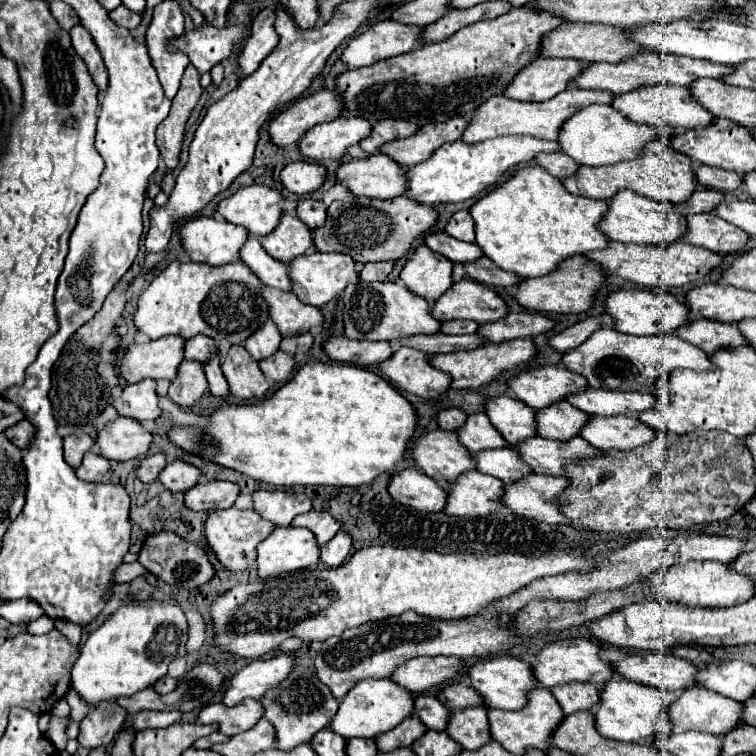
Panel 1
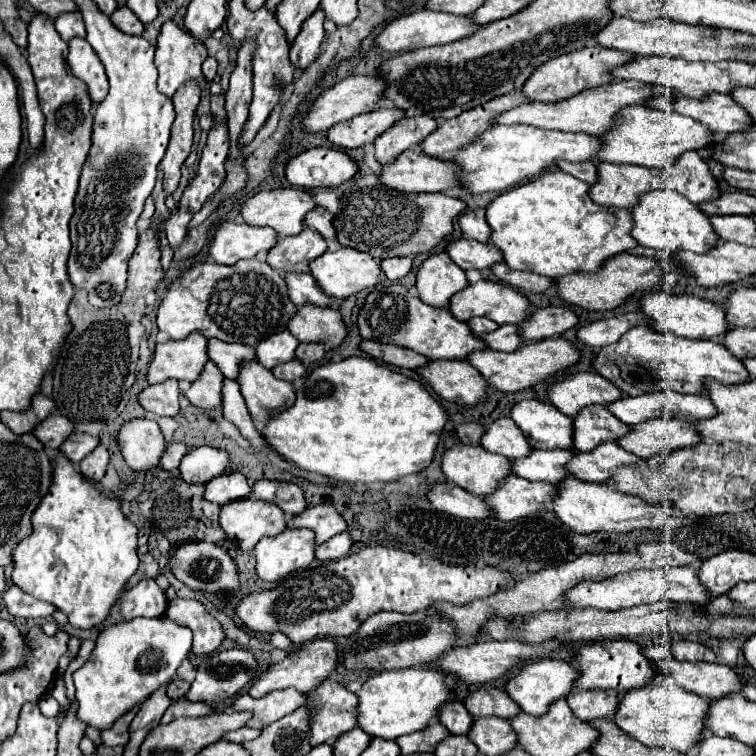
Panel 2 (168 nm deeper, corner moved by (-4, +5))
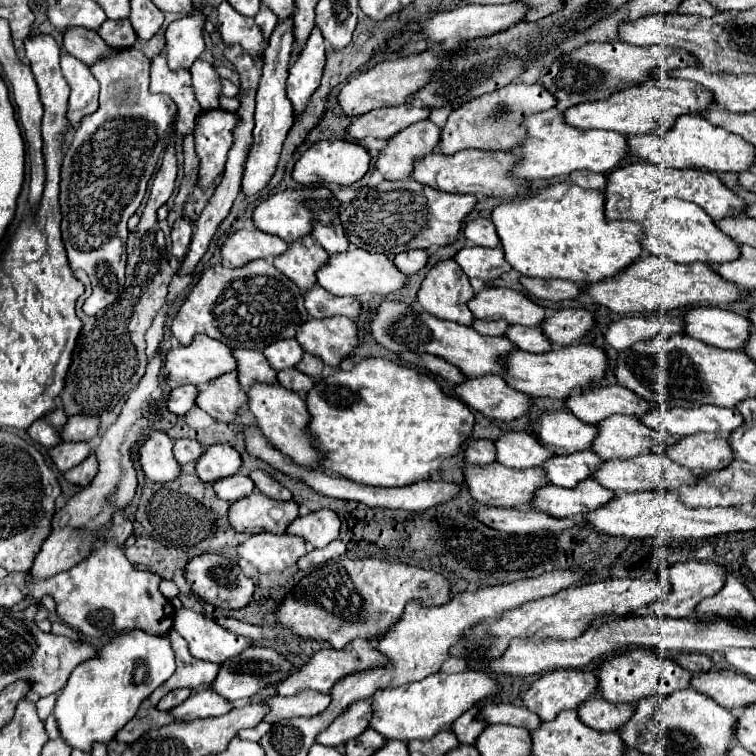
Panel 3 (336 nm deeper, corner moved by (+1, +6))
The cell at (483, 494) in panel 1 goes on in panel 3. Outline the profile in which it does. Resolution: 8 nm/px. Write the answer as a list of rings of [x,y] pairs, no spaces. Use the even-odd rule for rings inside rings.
[[[587,479],[573,489],[547,485],[535,493],[533,507],[553,517],[583,517],[615,499],[615,491],[605,489],[595,479]]]

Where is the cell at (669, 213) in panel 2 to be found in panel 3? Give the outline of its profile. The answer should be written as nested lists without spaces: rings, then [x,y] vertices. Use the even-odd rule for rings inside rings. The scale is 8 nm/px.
[[[665,199],[659,209],[655,209],[649,219],[643,223],[643,249],[649,255],[665,255],[677,263],[689,265],[695,261],[701,263],[729,263],[739,259],[741,249],[731,237],[717,229],[713,219],[699,209],[695,203],[687,203],[683,199]]]

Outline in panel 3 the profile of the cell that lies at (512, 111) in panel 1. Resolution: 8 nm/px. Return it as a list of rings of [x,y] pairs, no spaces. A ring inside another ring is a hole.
[[[661,77],[649,79],[639,87],[629,87],[625,91],[613,93],[607,101],[575,105],[567,109],[563,117],[569,125],[579,129],[611,129],[623,135],[643,135],[659,125],[671,129],[675,125],[675,119],[681,115],[703,115],[707,109],[713,107],[713,103],[713,93],[703,85],[687,79]]]

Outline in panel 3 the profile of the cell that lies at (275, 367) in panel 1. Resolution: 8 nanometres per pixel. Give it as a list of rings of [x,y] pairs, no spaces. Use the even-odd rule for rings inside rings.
[[[293,367],[279,371],[277,377],[279,377],[279,383],[285,385],[285,389],[295,391],[295,393],[307,393],[307,391],[311,389],[311,385],[313,385],[313,379],[311,379],[311,377],[299,373],[299,371],[293,369]]]

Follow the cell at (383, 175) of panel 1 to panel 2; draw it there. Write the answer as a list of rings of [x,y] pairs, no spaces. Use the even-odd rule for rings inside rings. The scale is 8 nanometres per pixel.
[[[406,150],[392,164],[382,166],[378,182],[400,192],[442,192],[458,184],[456,166],[430,158],[418,150]]]

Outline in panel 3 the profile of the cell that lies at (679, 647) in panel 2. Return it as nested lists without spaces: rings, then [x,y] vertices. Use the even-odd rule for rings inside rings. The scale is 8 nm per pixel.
[[[683,653],[683,655],[677,655],[677,663],[683,669],[691,671],[693,675],[705,673],[705,671],[709,671],[713,667],[711,659],[707,655],[703,655],[703,653]]]

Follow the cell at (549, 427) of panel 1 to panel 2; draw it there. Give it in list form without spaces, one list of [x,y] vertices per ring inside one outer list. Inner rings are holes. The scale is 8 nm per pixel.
[[[586,406],[572,418],[574,448],[580,452],[592,450],[600,442],[612,442],[626,434],[628,426],[612,416],[604,406]]]

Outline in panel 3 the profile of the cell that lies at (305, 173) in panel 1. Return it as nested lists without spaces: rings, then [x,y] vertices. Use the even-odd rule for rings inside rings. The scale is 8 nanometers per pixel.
[[[337,139],[319,141],[319,143],[311,145],[311,147],[301,155],[301,159],[295,163],[293,179],[295,179],[297,183],[303,183],[303,185],[313,185],[313,183],[351,185],[351,183],[359,181],[359,179],[367,173],[369,161],[371,161],[369,151],[367,151],[363,145],[355,143],[355,141],[337,141]]]

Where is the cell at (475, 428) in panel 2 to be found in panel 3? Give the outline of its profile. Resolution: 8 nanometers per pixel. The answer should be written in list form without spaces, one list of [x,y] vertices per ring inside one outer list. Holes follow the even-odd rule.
[[[487,439],[469,441],[465,449],[465,461],[471,465],[491,465],[495,463],[495,443]]]

